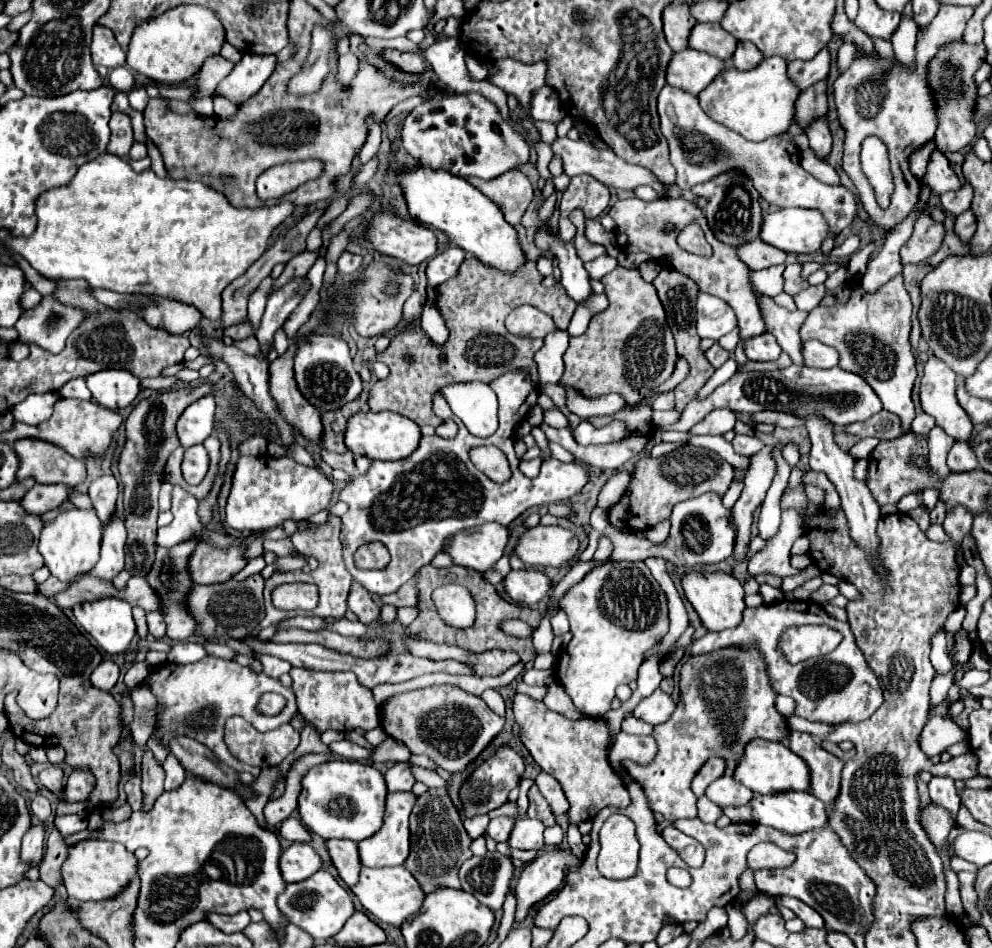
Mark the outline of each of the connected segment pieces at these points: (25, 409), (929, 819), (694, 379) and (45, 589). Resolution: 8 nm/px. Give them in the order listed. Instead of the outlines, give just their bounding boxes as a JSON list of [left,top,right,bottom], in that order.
[[12,394,60,424],[920,802,954,850],[654,268,714,412],[38,576,70,598]]

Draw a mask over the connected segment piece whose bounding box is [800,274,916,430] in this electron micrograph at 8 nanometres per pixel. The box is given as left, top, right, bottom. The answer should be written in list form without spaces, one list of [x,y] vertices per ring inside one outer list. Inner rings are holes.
[[[898,274],[874,294],[868,294],[854,284],[848,304],[834,308],[816,306],[800,330],[802,340],[820,340],[822,344],[836,348],[840,352],[838,366],[868,380],[868,384],[880,396],[884,408],[898,414],[906,430],[914,420],[912,388],[916,380],[914,354],[908,340],[910,316],[912,302],[902,284],[902,274]]]

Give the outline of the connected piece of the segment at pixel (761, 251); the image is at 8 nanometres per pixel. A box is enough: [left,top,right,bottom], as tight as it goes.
[736,240,786,270]

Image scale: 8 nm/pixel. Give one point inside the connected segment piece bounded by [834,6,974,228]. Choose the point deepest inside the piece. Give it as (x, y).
(880, 98)

